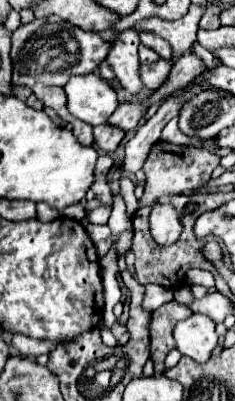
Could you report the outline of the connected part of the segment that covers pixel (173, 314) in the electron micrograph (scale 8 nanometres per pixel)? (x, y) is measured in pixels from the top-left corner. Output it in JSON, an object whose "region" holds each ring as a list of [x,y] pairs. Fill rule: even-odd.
{"region":[[[174,300],[152,312],[152,322],[150,322],[150,358],[154,362],[154,372],[158,376],[164,370],[166,354],[174,348],[174,338],[172,338],[174,326],[180,320],[188,318],[190,314],[192,314],[190,308],[174,302]]]}

